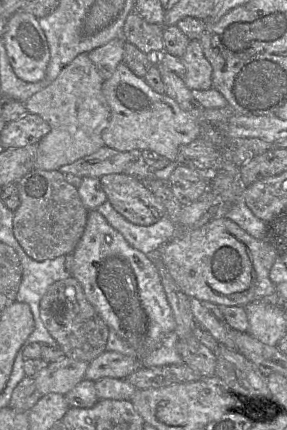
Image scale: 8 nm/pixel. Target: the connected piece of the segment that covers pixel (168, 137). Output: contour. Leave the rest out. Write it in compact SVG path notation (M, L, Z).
M124 62L119 63L113 75L103 82L102 93L110 108L109 124L102 132L105 146L121 152L151 150L175 163L178 163L179 148L200 138L204 124L220 125L230 117L238 115L229 105L219 109L206 109L200 105L193 111L184 111L166 94L153 91L145 80L137 77Z

